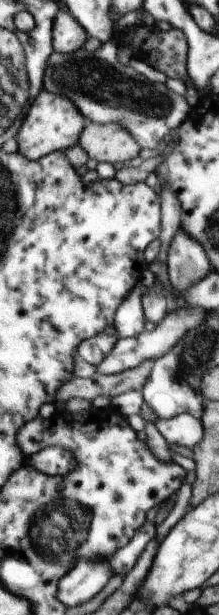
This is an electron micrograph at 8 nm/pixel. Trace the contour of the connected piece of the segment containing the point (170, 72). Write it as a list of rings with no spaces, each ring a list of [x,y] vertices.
[[[137,22],[134,27],[124,29],[120,33],[119,43],[131,51],[132,58],[144,61],[150,67],[162,72],[166,78],[178,78],[191,83],[187,72],[187,38],[183,31],[164,32],[154,26],[144,27]]]

